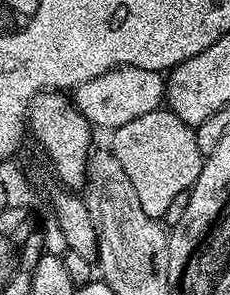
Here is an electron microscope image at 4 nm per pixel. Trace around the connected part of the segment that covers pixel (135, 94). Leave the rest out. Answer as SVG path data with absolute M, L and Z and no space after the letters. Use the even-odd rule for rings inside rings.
M120 65L118 69L105 71L105 75L97 75L95 79L76 85L73 90L73 105L96 130L114 131L125 127L125 123L141 119L141 115L149 115L149 111L160 108L164 104L166 91L167 82L160 70Z

